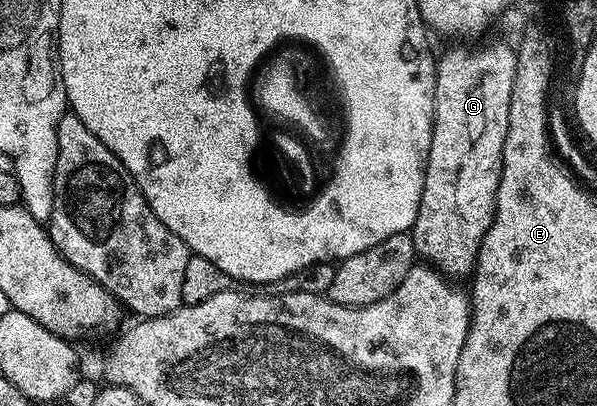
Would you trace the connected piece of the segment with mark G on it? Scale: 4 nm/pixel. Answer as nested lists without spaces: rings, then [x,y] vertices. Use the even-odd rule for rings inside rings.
[[[494,45],[490,49],[480,49],[477,53],[467,53],[464,49],[456,49],[453,53],[442,56],[436,62],[436,94],[434,95],[434,123],[432,124],[432,138],[430,139],[430,151],[428,152],[428,166],[424,169],[424,186],[422,187],[422,199],[418,203],[418,215],[414,219],[412,228],[412,242],[416,248],[417,258],[427,263],[437,273],[445,278],[467,278],[475,270],[476,256],[480,250],[482,239],[486,231],[490,231],[492,220],[496,214],[496,196],[498,195],[498,183],[502,175],[502,151],[506,143],[506,127],[510,115],[510,91],[516,74],[516,55],[513,46]]]

